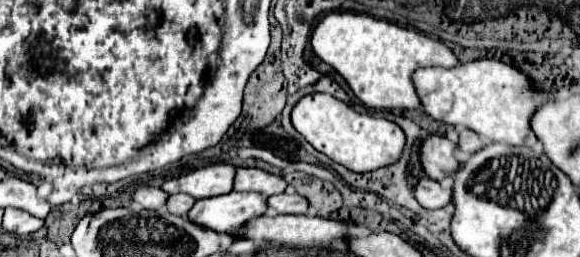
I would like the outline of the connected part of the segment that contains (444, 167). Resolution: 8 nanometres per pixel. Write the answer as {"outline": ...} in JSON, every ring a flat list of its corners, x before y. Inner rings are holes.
{"outline":[[429,134,419,148,419,162,423,172,433,180,441,180,453,174,459,168,453,150,455,150,455,142,447,140,445,136]]}

